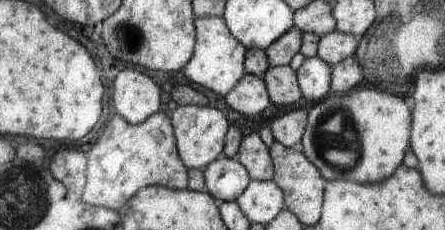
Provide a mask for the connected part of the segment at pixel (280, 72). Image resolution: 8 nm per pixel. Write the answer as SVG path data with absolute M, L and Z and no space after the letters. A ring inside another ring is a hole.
M290 65L270 66L262 78L268 87L269 97L276 106L292 106L300 102L303 94L300 94L300 83L296 82L296 72Z

